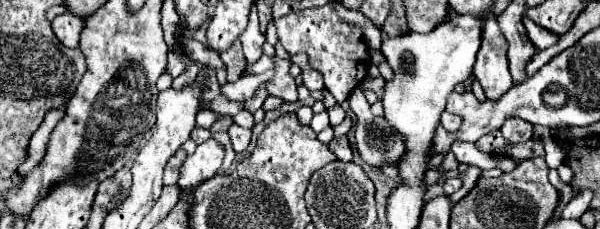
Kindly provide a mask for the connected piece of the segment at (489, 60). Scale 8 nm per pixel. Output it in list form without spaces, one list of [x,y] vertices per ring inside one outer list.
[[[492,17],[484,19],[484,37],[474,65],[474,77],[482,85],[488,101],[498,101],[512,87],[512,77],[508,77],[508,57],[504,57],[506,51],[508,45],[504,45],[498,21],[492,21]]]

